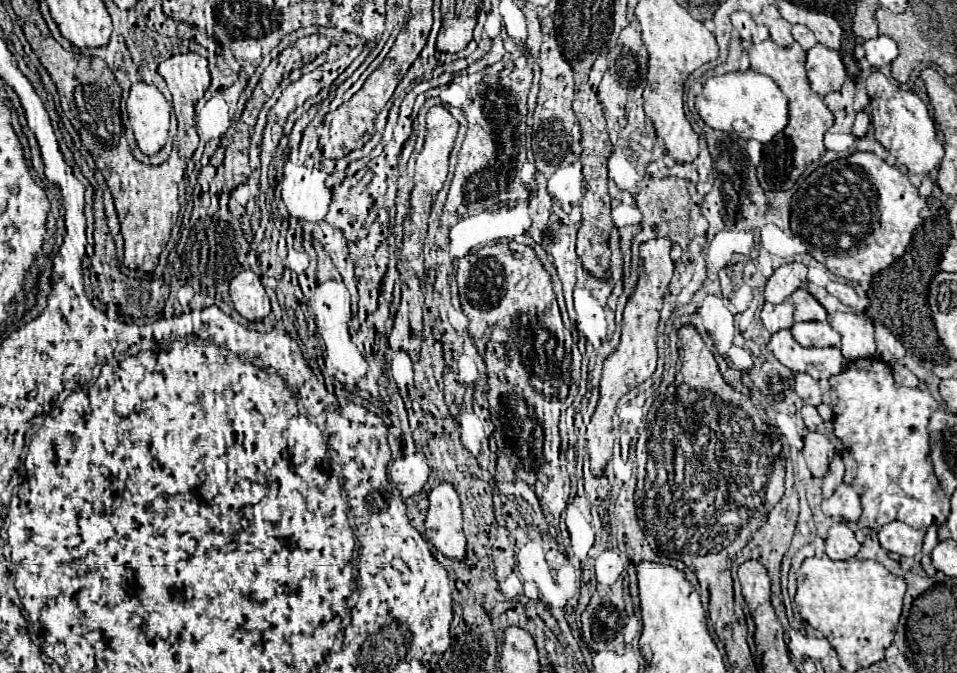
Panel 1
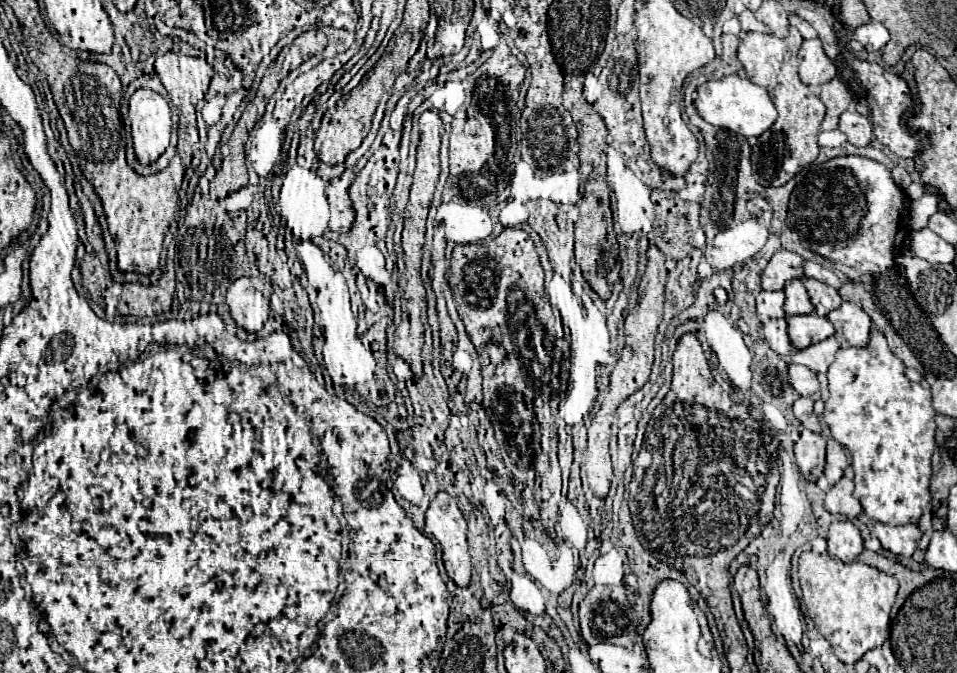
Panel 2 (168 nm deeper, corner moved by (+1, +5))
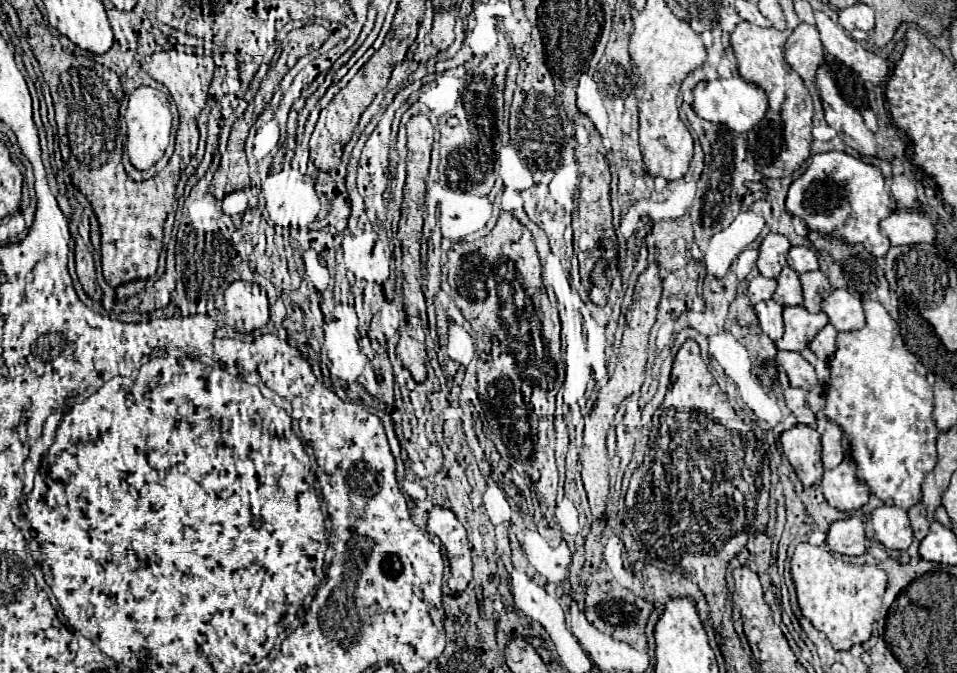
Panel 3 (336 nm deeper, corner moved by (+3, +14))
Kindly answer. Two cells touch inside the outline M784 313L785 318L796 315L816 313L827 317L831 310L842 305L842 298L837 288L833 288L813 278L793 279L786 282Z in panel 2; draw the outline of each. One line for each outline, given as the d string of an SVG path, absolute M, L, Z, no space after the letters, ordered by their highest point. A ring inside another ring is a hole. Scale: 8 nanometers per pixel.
M805 277L803 283L818 316L827 317L831 310L836 310L842 305L843 300L837 288L813 278Z
M803 279L789 280L784 285L783 292L785 292L785 318L815 313L814 306L808 296L808 291L804 287Z

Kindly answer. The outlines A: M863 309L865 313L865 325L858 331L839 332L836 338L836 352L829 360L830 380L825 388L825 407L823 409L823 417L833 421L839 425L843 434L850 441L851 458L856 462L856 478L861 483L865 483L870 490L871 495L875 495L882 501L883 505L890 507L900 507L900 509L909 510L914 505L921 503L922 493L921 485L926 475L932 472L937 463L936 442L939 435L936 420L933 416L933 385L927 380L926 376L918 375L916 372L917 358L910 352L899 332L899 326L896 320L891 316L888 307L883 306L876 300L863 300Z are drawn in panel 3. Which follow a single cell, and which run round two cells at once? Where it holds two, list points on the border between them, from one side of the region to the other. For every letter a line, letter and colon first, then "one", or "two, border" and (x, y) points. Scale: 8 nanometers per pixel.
A: one

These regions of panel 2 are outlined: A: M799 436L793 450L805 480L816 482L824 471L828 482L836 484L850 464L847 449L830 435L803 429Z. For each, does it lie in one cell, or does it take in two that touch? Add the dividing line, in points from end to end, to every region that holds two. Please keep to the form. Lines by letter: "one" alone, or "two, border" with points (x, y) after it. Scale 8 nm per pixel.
A: two, border (826, 436), (825, 453), (823, 470)

